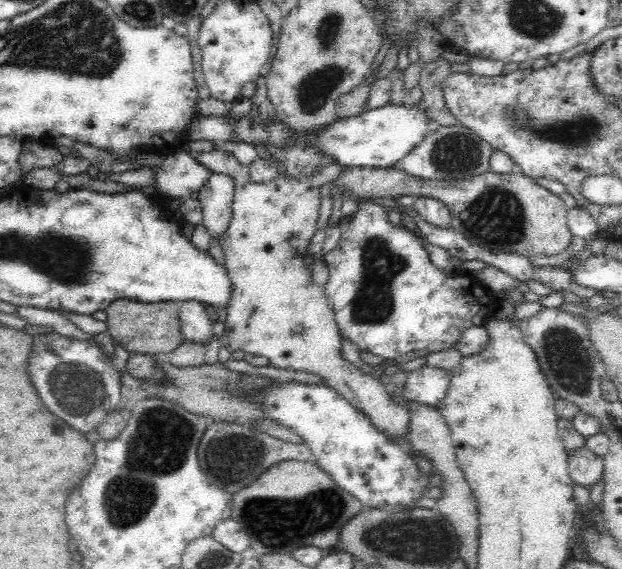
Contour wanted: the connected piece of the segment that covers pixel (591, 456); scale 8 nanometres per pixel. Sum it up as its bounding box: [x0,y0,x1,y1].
[569,446,604,493]

